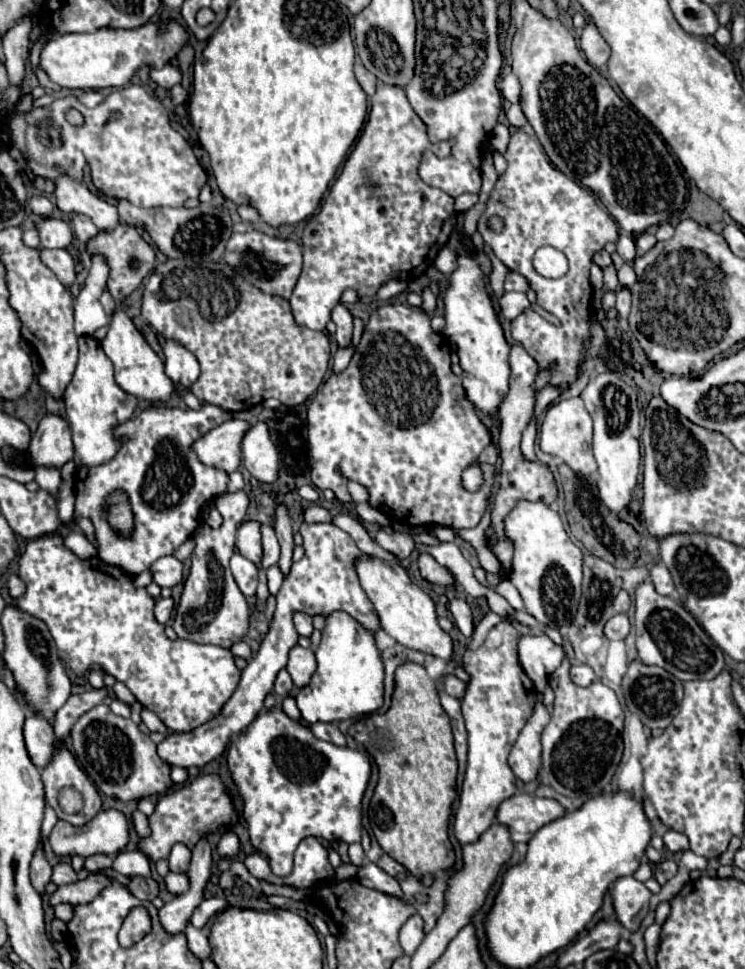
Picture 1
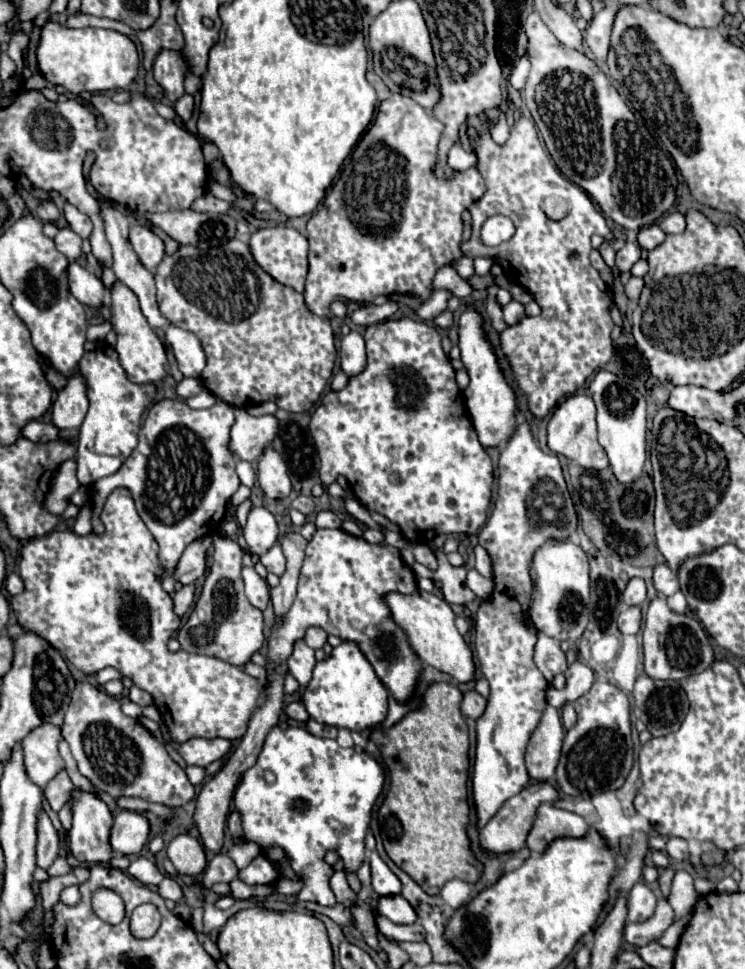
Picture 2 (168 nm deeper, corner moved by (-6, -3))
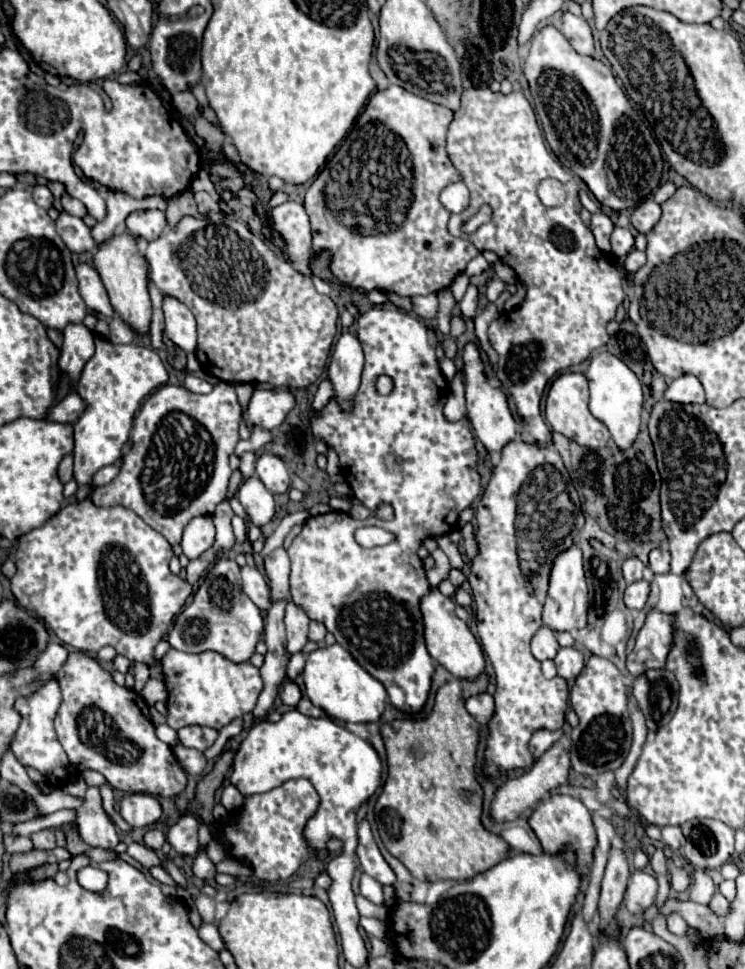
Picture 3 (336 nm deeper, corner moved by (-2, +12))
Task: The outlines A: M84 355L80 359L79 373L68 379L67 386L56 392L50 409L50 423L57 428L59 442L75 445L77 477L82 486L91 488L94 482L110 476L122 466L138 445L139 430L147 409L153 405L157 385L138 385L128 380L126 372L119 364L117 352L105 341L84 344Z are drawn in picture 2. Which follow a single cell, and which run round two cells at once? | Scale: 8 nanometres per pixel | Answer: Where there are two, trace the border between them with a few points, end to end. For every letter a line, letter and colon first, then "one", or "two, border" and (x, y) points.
A: two, border (79, 373), (83, 380), (84, 395), (87, 398), (88, 406), (78, 430), (76, 445)

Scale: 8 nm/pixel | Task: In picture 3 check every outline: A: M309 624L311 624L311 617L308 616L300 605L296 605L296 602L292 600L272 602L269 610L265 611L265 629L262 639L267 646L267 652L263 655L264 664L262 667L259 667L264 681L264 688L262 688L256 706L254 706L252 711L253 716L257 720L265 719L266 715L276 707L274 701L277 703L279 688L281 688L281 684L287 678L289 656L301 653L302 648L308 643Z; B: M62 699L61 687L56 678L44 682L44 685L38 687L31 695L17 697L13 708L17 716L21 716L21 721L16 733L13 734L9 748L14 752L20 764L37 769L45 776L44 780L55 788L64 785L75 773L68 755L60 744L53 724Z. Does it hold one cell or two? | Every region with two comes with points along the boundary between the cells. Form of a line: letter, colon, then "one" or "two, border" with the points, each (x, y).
A: two, border (287, 601), (284, 605), (283, 624), (286, 650), (290, 654)
B: one

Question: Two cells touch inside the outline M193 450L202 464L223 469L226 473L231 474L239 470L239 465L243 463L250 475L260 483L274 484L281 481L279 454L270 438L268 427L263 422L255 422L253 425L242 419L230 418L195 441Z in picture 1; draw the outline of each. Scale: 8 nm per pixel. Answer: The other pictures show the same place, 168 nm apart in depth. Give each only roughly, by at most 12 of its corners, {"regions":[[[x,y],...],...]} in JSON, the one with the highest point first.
{"regions":[[[230,418],[195,441],[202,464],[239,470],[252,425]],[[265,423],[242,440],[246,470],[260,483],[280,483],[279,454]]]}

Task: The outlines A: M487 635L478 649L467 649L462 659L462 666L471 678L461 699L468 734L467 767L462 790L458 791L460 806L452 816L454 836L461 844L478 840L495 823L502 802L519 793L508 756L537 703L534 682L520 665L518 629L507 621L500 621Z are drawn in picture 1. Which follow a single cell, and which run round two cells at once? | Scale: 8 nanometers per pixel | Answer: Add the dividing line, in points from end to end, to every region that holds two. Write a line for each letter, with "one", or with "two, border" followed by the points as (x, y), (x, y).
A: one

